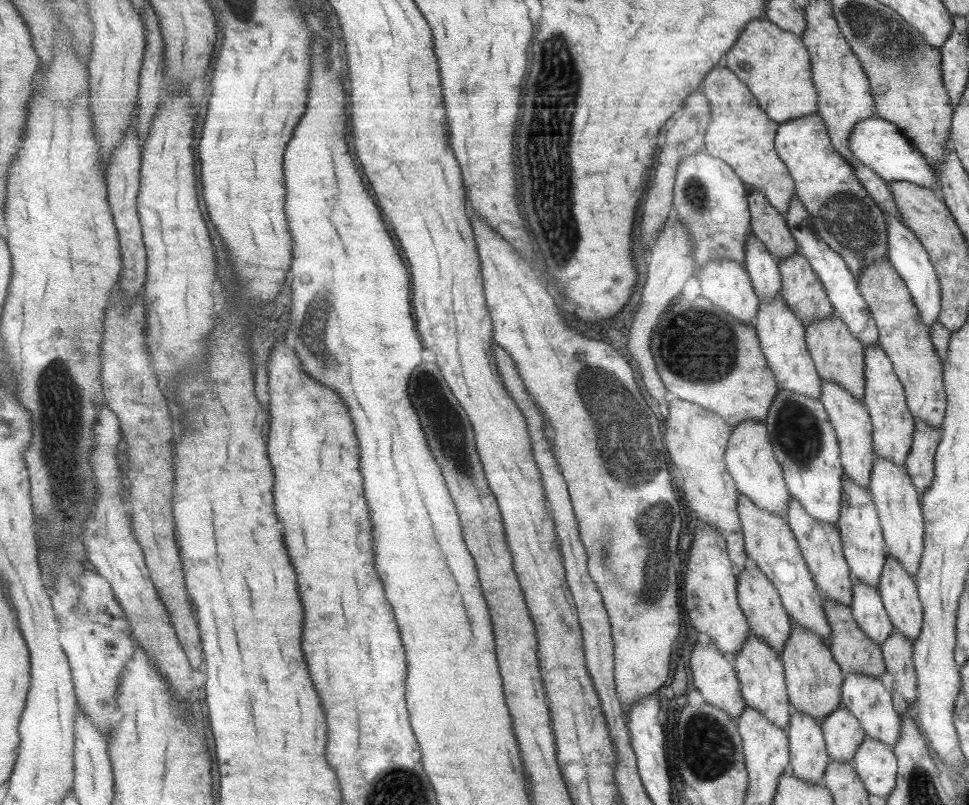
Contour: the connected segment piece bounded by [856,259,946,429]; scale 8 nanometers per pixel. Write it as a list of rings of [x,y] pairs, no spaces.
[[[888,259],[871,261],[865,265],[858,272],[856,286],[875,321],[877,342],[891,361],[893,372],[902,384],[906,405],[914,422],[919,420],[939,429],[946,409],[942,362],[936,355],[928,328],[920,319],[910,292]]]

